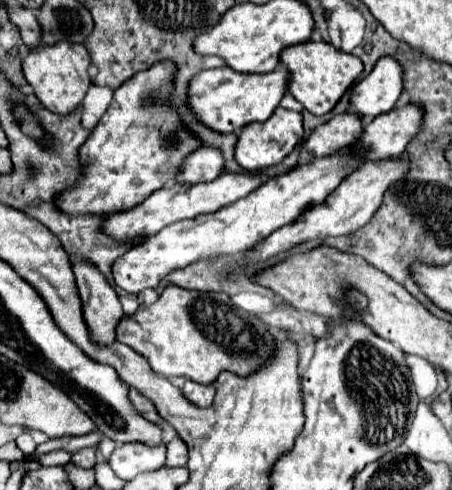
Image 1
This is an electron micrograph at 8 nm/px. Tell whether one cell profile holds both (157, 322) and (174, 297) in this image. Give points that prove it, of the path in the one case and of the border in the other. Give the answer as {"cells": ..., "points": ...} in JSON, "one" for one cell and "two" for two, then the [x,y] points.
{"cells":"one","points":[[169,315]]}

